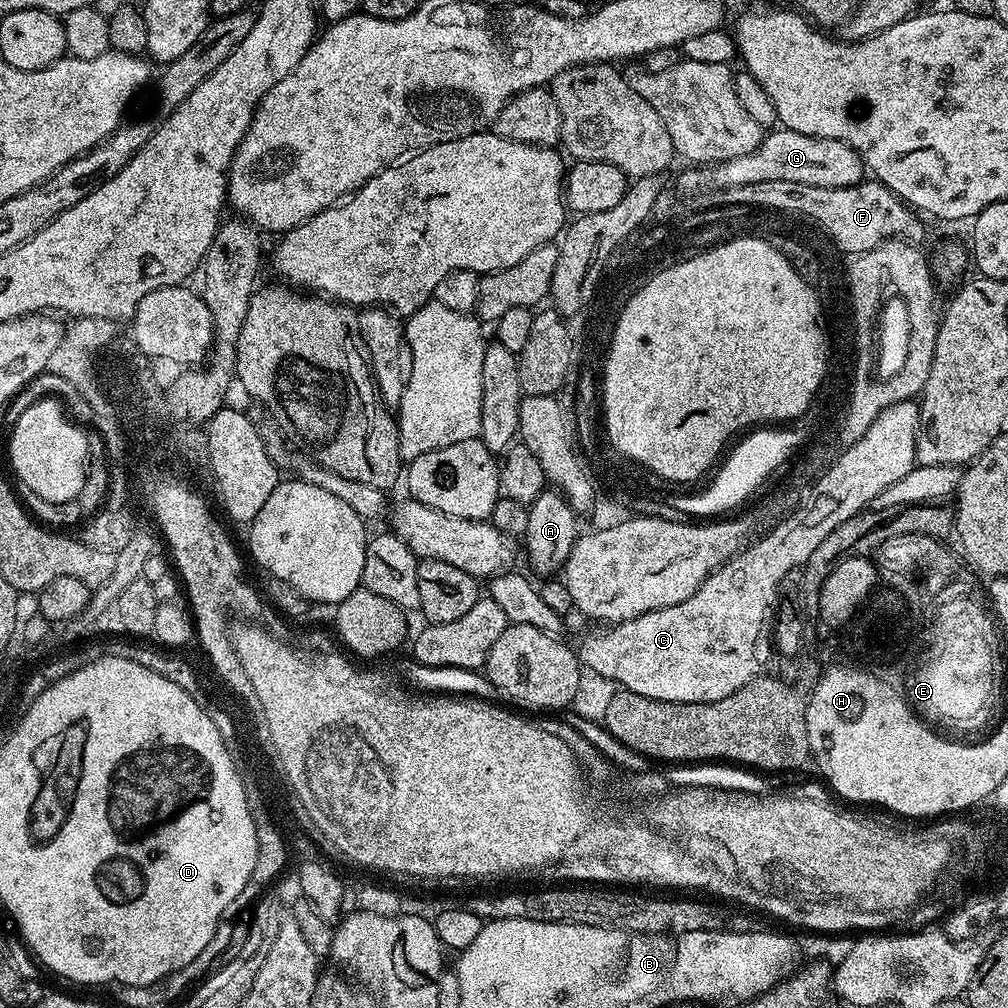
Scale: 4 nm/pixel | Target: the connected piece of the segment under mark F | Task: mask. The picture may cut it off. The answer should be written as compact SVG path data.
M865 178L859 184L845 188L831 188L830 186L806 186L806 182L782 182L781 180L767 180L752 184L757 209L773 208L776 212L789 212L792 216L805 216L813 220L838 247L844 252L859 254L874 250L883 240L907 240L920 242L924 236L924 228L920 225L921 217L905 201L901 200L875 178Z

